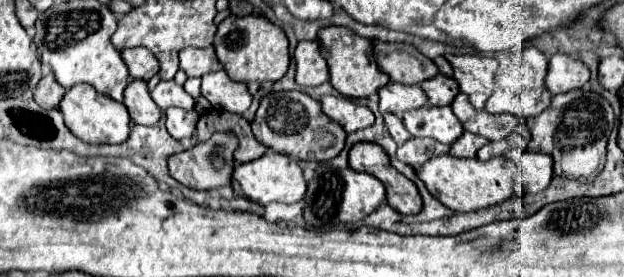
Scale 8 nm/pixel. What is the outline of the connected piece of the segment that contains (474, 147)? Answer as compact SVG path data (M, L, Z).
M463 133L453 145L451 145L451 155L453 157L475 157L477 155L477 151L483 147L483 145L487 145L489 141L485 139L485 137L481 137L481 135L473 135L473 133Z

